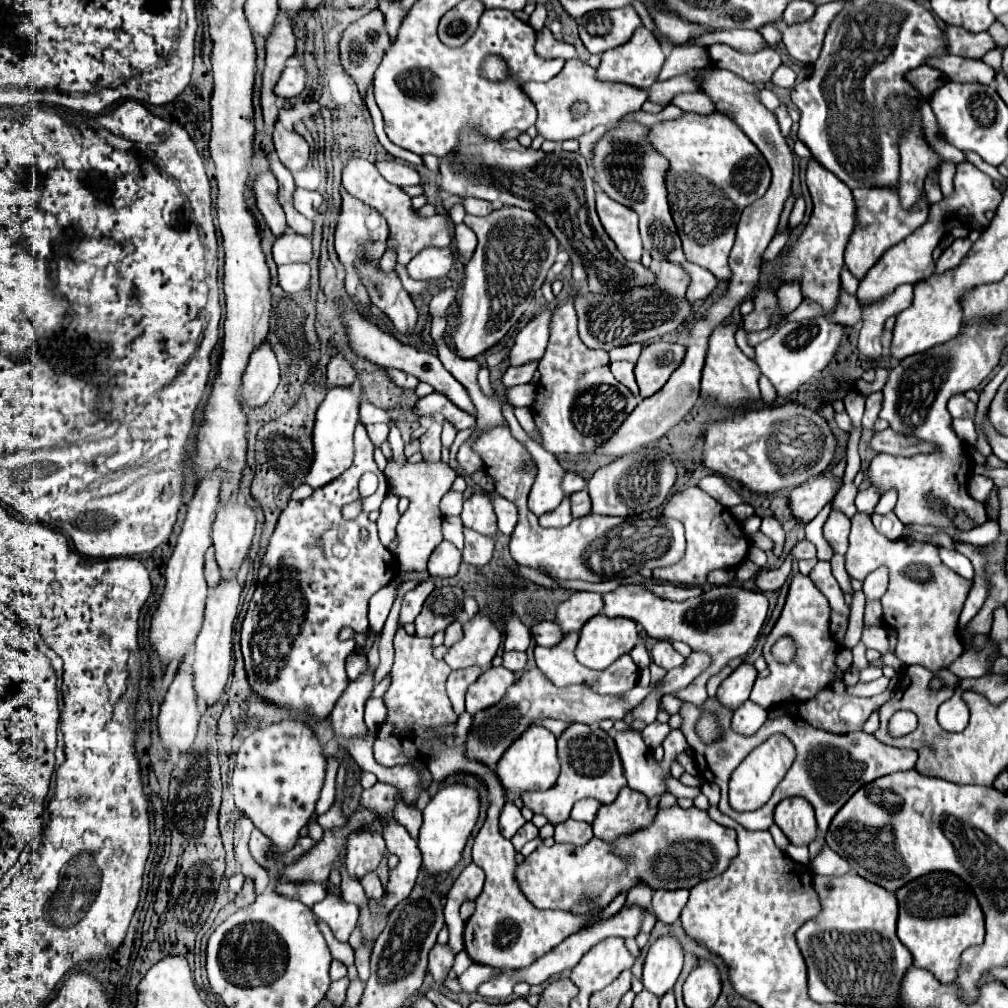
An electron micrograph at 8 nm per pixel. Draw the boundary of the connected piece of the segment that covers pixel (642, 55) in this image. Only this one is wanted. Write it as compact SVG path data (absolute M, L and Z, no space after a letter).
M639 26L627 44L621 44L613 50L607 50L601 56L601 66L597 70L597 78L609 80L609 82L631 84L637 88L649 88L657 80L663 62L665 62L665 54L661 52L657 36L651 30L647 30L645 26Z

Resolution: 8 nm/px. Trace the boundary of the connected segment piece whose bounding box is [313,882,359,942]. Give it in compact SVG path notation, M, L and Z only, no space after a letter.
M331 882L327 884L327 896L319 904L313 906L313 912L317 918L327 922L333 936L339 942L347 942L351 932L355 930L359 908L355 904L349 904L341 898L339 888L335 888Z

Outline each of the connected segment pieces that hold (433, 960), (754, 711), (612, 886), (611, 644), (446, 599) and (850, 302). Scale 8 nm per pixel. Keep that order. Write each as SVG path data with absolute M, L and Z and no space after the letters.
M435 944L429 952L429 972L433 974L435 982L443 982L447 972L451 970L455 960L455 952L449 944Z
M747 700L733 714L733 730L749 736L749 734L757 732L761 728L761 724L765 724L765 720L767 720L767 710L761 708L759 704Z
M667 808L657 812L653 824L633 836L623 836L617 844L607 844L599 838L593 838L589 844L577 848L571 844L555 844L547 848L541 844L535 852L531 852L521 864L515 868L515 880L523 896L541 910L567 910L573 914L589 914L593 908L605 908L621 890L633 888L637 884L637 876L641 876L649 886L677 890L677 888L693 888L701 880L709 880L719 876L729 868L729 860L737 856L737 834L733 828L725 828L709 818L707 812L699 808Z
M603 614L593 616L581 630L579 644L575 648L577 660L593 670L609 668L619 656L631 652L639 642L635 622L629 618L609 620Z
M441 586L425 600L423 610L415 618L417 636L433 636L445 630L463 610L463 590L457 586Z
M843 288L839 292L839 304L835 306L835 310L831 312L831 320L833 322L839 322L843 326L849 326L849 328L855 328L861 320L861 306L859 306L859 300L857 296L851 296L847 294Z

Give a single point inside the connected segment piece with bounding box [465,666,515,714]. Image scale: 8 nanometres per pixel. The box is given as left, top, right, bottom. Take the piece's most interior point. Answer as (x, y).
(490, 687)

